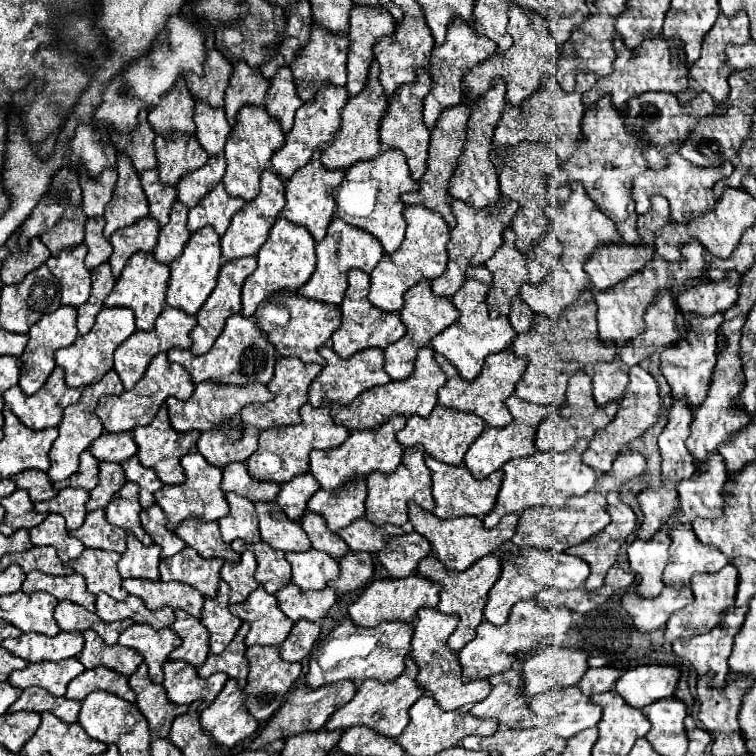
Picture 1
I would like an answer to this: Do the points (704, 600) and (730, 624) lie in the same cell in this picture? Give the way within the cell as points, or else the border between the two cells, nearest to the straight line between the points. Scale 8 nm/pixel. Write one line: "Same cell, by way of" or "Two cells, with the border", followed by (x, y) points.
Two cells, with the border (672, 644), (679, 639), (685, 640), (714, 629), (721, 622), (723, 613), (735, 606)

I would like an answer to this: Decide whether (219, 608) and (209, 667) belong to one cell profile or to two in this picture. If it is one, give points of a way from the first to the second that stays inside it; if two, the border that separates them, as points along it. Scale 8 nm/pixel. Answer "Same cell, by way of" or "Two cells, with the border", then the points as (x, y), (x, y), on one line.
Two cells, with the border (210, 652), (215, 655), (222, 653), (222, 650), (225, 650), (227, 645), (235, 638), (242, 622)

